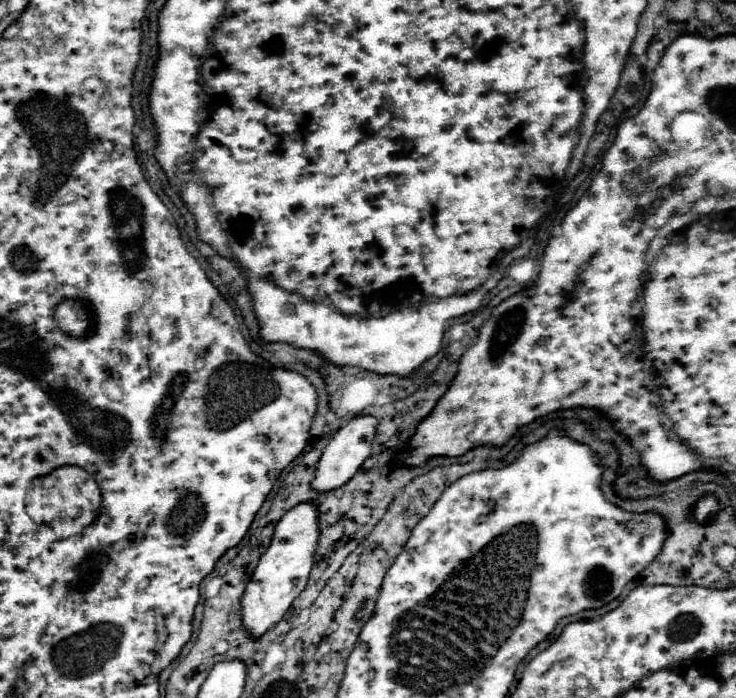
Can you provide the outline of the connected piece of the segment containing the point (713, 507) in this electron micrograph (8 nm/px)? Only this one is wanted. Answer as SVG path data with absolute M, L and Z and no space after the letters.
M708 495L708 497L704 497L704 499L700 499L700 501L696 503L694 515L696 515L698 521L706 521L708 515L714 513L714 511L718 511L718 501L716 501L712 495Z

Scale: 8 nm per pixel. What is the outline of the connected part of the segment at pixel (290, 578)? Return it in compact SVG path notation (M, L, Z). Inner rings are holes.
M310 503L296 505L276 523L272 543L260 557L260 563L242 595L242 623L252 639L260 639L270 627L274 627L306 587L318 535L318 513Z

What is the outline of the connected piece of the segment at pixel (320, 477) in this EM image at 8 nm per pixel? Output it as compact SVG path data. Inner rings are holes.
M354 417L350 419L344 427L340 427L334 437L330 439L330 443L326 445L318 467L316 467L316 477L312 479L312 489L316 489L318 493L326 493L332 489L342 487L344 483L348 483L354 473L360 469L360 465L366 461L366 457L370 455L370 445L376 433L376 419L374 417Z

